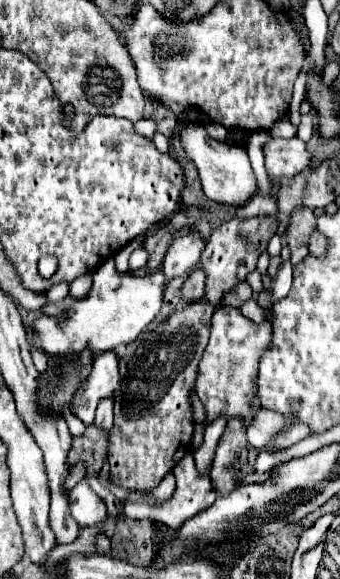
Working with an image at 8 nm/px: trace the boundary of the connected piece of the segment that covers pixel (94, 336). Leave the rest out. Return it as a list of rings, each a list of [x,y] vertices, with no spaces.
[[[109,256],[103,264],[93,270],[93,286],[91,290],[75,300],[63,316],[41,316],[31,322],[33,330],[33,344],[35,348],[43,350],[49,358],[67,358],[77,360],[79,354],[89,348],[93,354],[101,354],[113,350],[121,344],[131,344],[137,340],[141,332],[153,322],[159,314],[165,276],[161,272],[135,276],[131,272],[119,272],[115,268],[115,258]]]

